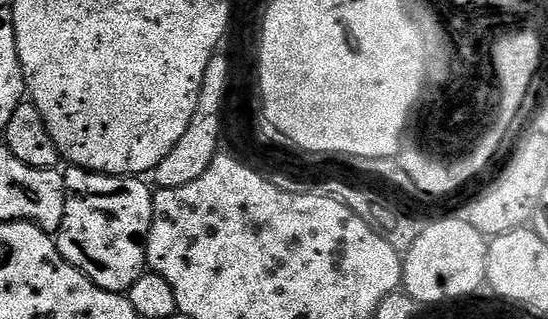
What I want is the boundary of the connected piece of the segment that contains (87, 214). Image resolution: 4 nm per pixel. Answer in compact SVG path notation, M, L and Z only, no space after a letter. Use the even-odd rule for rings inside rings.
M70 166L68 170L64 172L65 212L61 230L55 235L59 253L104 291L128 292L147 267L145 238L149 235L153 220L154 188L141 177L100 175L97 171L84 171L82 167L75 166Z

